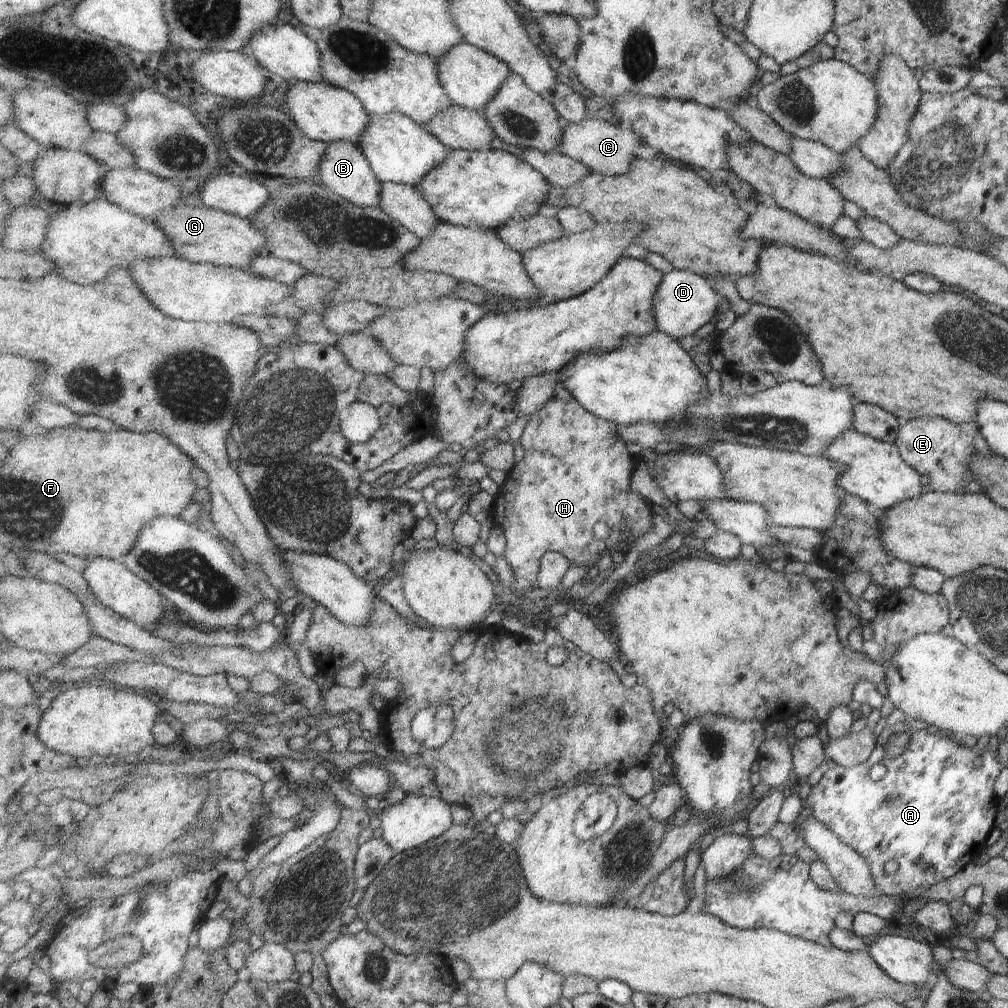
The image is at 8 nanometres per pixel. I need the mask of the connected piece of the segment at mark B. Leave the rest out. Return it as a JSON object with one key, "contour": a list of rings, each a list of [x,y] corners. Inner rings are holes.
{"contour":[[[347,140],[331,142],[318,168],[318,179],[339,196],[361,207],[380,207],[381,182],[364,152],[355,143]]]}

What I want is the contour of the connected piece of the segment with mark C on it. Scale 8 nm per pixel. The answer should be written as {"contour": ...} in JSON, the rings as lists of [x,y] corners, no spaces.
{"contour":[[[591,116],[591,118],[587,117],[578,123],[568,123],[558,142],[558,151],[582,162],[593,173],[626,175],[635,158],[633,148],[640,142],[640,136],[633,129],[623,130],[618,123],[609,120],[608,117],[595,118],[595,116]]]}

